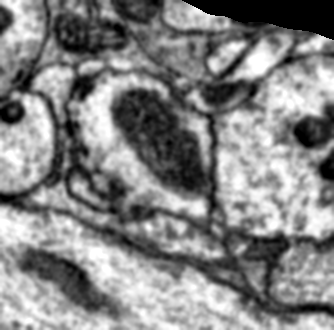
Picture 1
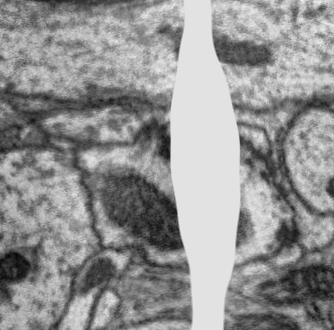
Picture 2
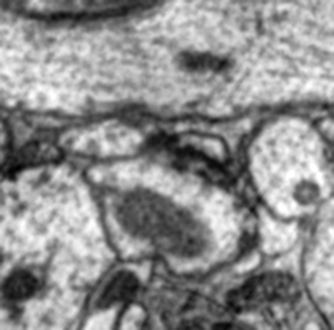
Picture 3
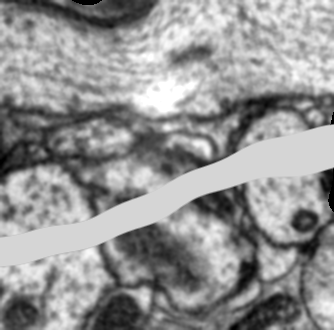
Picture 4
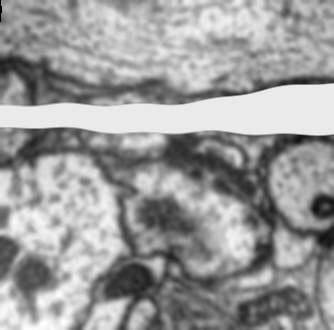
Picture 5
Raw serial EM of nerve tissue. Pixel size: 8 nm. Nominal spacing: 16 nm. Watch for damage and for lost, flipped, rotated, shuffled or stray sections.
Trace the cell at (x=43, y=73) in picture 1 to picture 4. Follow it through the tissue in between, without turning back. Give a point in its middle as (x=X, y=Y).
(x=273, y=263)

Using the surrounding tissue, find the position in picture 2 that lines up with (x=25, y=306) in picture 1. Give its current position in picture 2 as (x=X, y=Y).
(x=253, y=8)

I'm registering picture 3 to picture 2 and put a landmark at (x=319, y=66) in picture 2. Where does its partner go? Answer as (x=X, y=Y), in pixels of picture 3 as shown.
(x=286, y=71)

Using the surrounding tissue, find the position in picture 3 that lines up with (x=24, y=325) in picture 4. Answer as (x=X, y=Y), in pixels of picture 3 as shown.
(x=24, y=293)

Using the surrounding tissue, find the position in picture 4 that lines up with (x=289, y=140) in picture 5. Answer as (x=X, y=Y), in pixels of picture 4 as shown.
(x=253, y=116)

